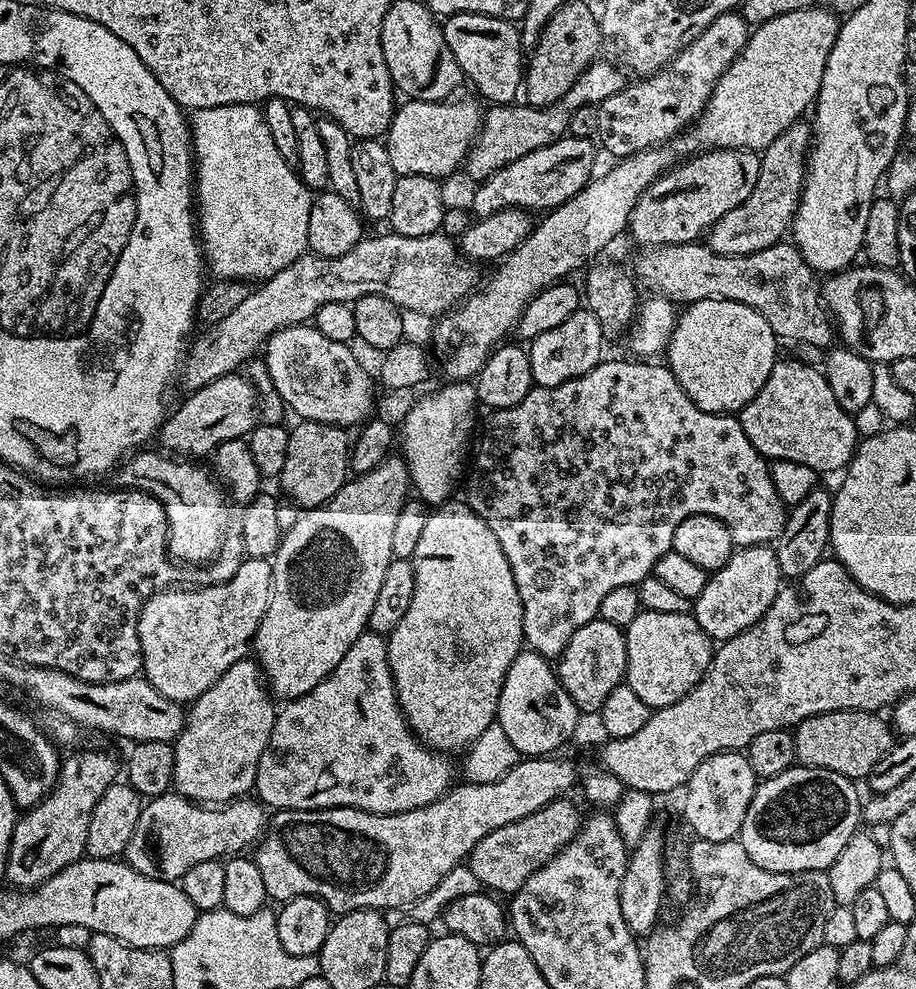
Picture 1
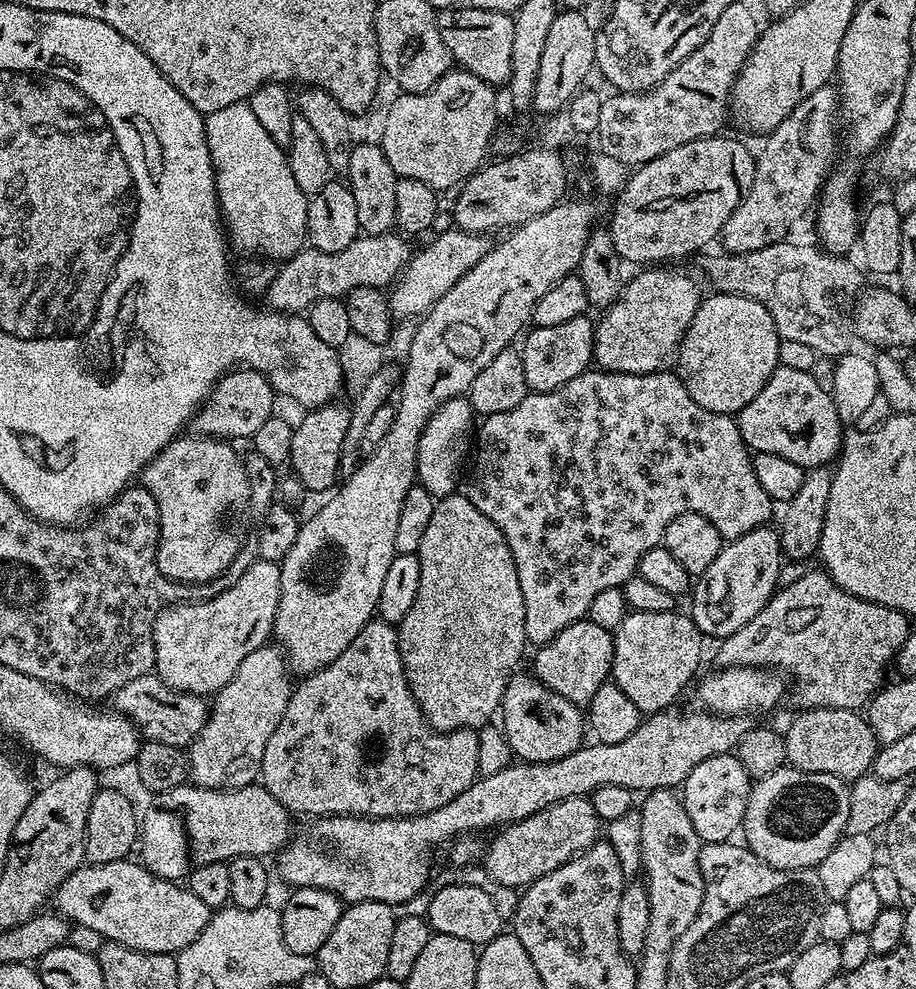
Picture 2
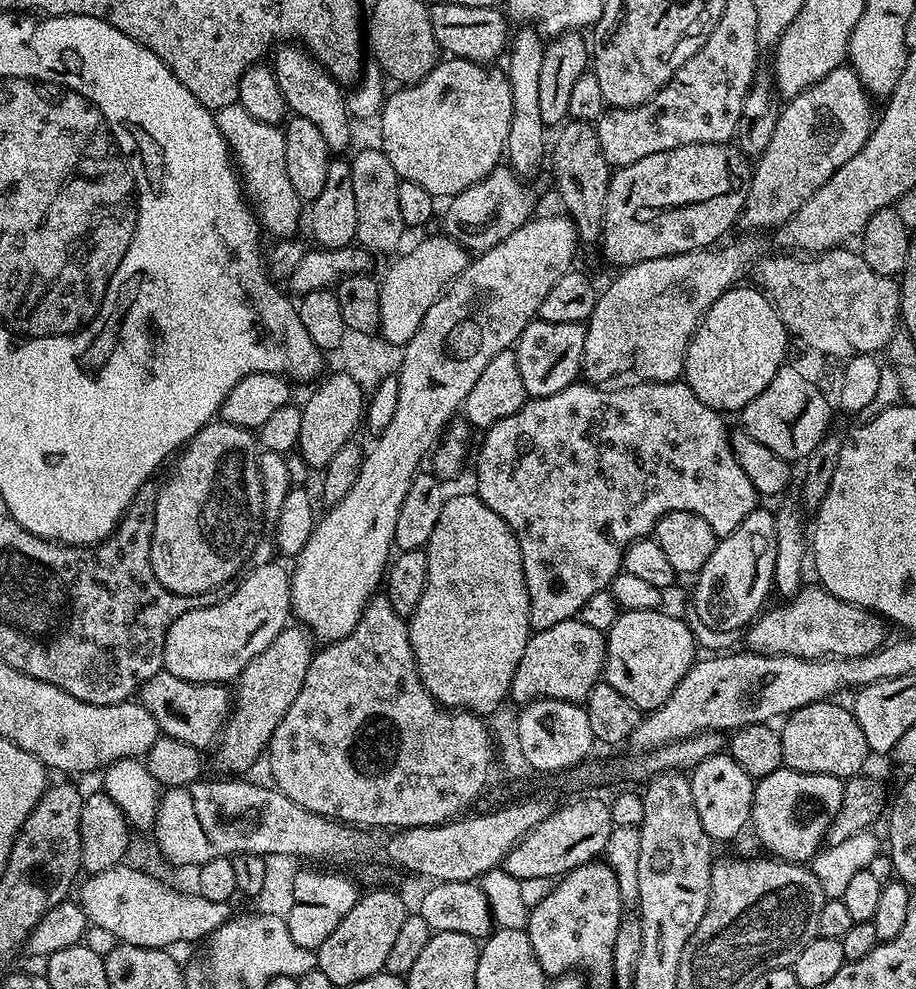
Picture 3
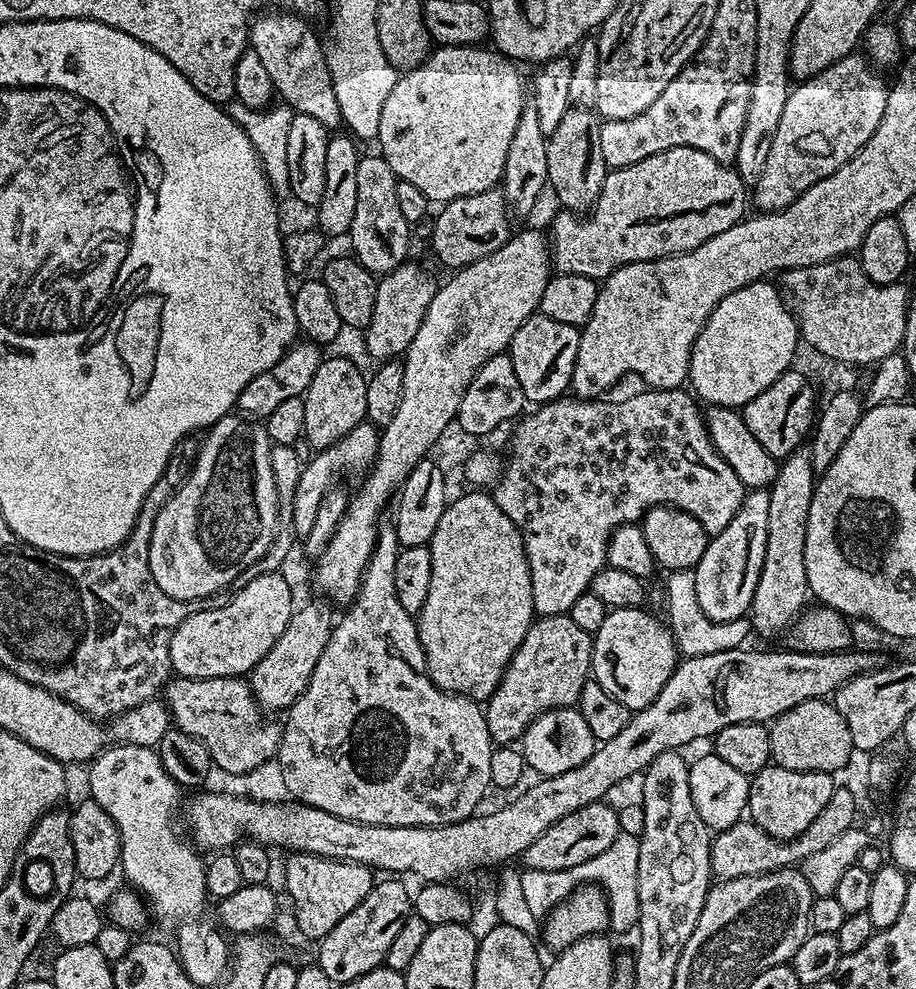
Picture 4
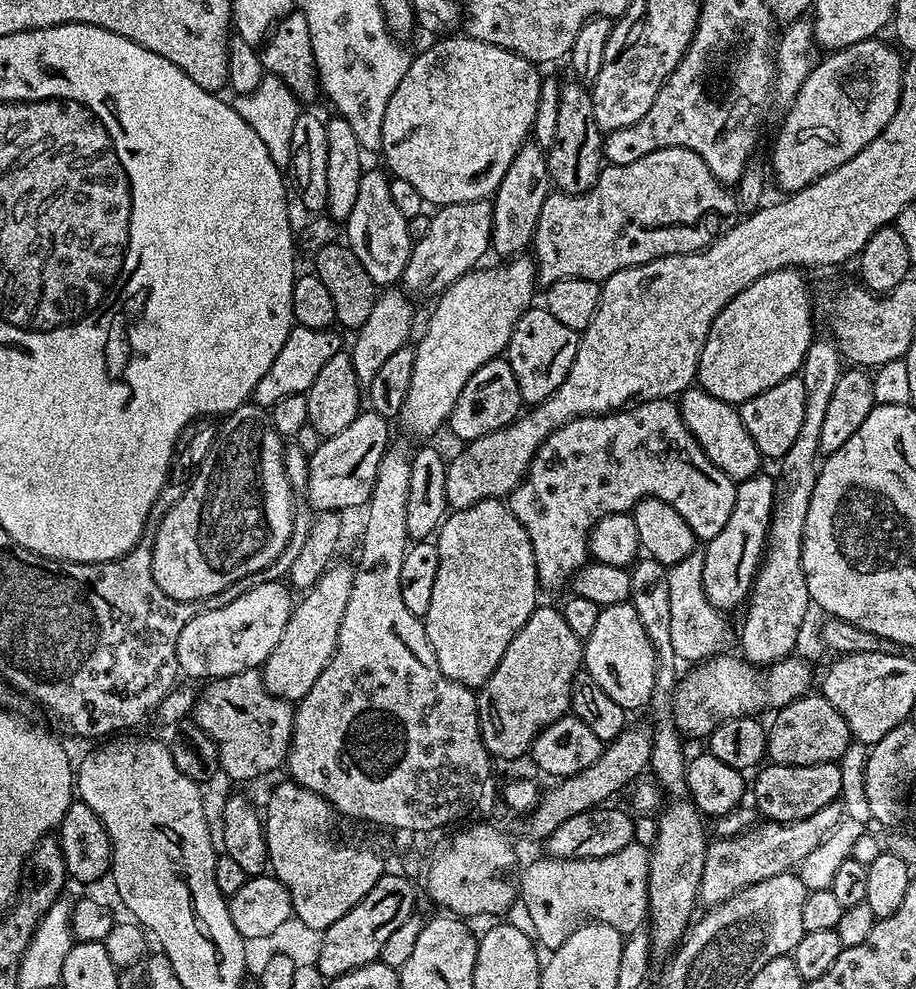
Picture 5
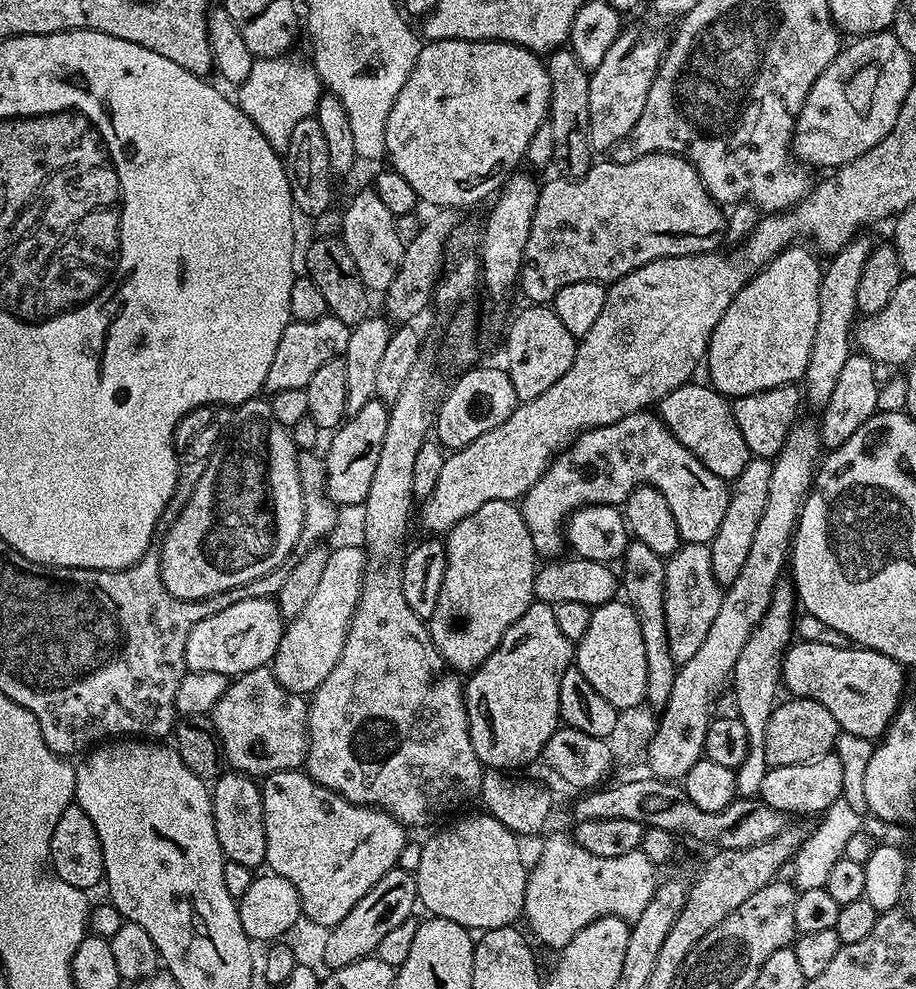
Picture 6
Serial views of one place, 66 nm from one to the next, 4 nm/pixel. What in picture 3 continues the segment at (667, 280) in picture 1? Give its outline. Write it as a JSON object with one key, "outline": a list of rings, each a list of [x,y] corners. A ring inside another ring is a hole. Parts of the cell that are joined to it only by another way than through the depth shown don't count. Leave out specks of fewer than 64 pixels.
{"outline":[[[841,246],[815,254],[765,255],[754,268],[755,287],[776,307],[789,337],[797,336],[824,356],[880,354],[900,324],[899,283],[870,270],[859,251],[850,249]]]}

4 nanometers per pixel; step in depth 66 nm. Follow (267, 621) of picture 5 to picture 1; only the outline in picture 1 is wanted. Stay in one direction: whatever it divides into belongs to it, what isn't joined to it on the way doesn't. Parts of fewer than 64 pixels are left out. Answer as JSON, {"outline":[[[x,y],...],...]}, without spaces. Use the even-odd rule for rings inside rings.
{"outline":[[[246,558],[242,566],[238,566],[238,574],[221,584],[203,586],[173,586],[163,592],[155,592],[140,607],[138,618],[138,638],[142,644],[144,666],[142,675],[150,681],[158,694],[166,694],[166,698],[175,700],[184,706],[198,699],[234,662],[245,659],[249,655],[256,631],[268,609],[272,597],[272,565],[268,560]]]}

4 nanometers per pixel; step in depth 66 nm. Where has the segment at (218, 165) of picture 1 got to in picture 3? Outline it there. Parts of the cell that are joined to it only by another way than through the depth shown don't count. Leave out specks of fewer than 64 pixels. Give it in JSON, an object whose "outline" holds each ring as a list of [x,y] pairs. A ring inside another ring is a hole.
{"outline":[[[239,102],[219,109],[220,132],[226,138],[229,153],[234,157],[235,167],[242,181],[243,191],[250,201],[261,229],[273,232],[273,237],[295,237],[296,223],[300,220],[302,202],[294,194],[290,174],[286,174],[286,146],[284,133],[277,125],[258,122],[242,110]]]}

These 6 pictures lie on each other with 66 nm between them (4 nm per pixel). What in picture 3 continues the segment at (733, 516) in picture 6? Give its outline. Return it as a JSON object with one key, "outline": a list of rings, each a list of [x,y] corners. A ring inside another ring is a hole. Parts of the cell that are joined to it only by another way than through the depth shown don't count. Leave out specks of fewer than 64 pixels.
{"outline":[[[757,506],[728,536],[719,537],[714,546],[714,554],[706,566],[695,577],[696,593],[692,600],[696,603],[696,620],[699,623],[710,626],[710,630],[726,630],[727,632],[739,633],[747,629],[748,625],[760,615],[765,607],[764,599],[768,592],[773,591],[772,578],[774,576],[774,558],[776,557],[776,517],[771,511],[767,512],[764,506]]]}

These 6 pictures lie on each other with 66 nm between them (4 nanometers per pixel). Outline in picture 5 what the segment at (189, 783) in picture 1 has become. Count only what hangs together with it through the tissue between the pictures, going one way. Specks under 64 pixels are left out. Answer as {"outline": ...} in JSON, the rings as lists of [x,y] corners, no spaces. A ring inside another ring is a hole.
{"outline":[[[341,562],[333,563],[326,569],[322,578],[312,588],[307,589],[304,601],[293,607],[290,618],[286,622],[286,630],[282,630],[282,638],[278,638],[278,646],[270,650],[270,654],[262,665],[262,675],[266,690],[272,696],[280,696],[289,702],[299,702],[303,696],[310,694],[310,686],[318,682],[318,674],[326,670],[326,666],[336,655],[338,630],[342,626],[342,614],[346,614],[346,602],[350,602],[353,569]]]}

